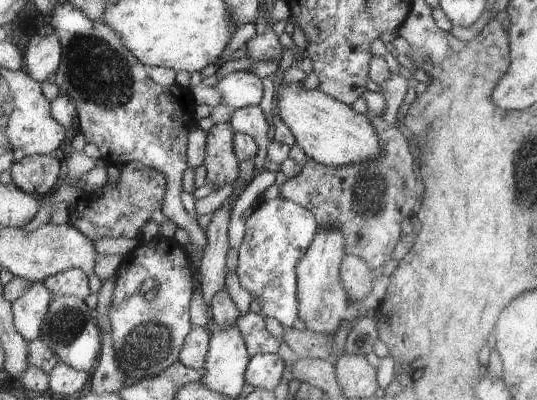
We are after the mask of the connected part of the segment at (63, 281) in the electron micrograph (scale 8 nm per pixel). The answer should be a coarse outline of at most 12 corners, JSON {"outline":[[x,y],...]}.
{"outline":[[70,268],[42,281],[56,296],[86,300],[88,275]]}

